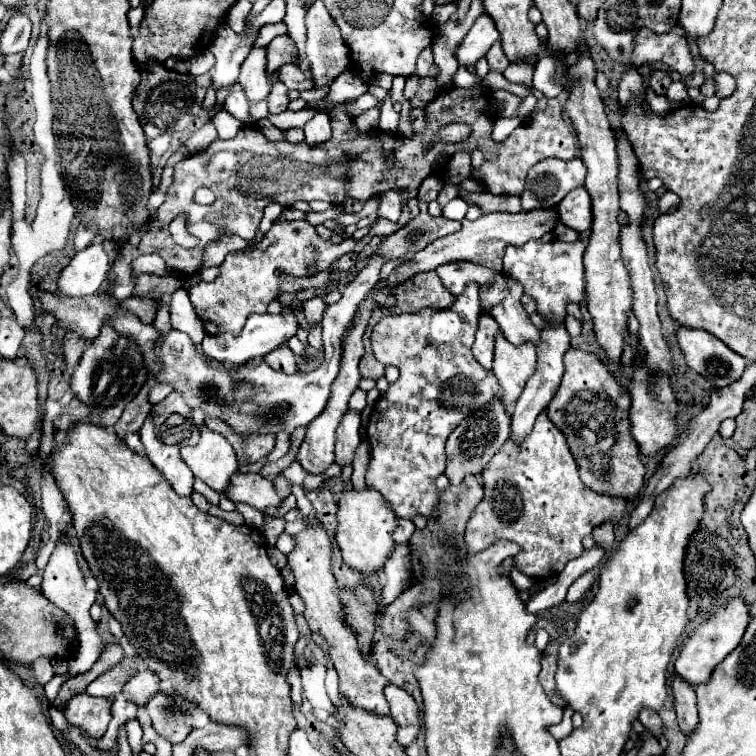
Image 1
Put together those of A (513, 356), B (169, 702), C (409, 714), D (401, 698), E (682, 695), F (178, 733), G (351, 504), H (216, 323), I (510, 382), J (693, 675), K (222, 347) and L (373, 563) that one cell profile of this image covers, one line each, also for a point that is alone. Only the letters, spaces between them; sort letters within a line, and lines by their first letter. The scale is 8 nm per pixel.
A I
B F
C D
E
G L
H
J
K

